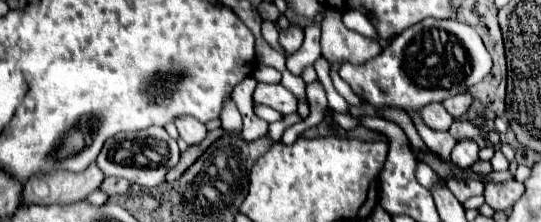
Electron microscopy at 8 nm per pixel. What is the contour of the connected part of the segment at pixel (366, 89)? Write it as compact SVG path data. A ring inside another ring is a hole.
M426 18L410 30L398 34L390 42L390 46L370 62L362 66L342 64L340 78L350 84L354 94L358 94L364 102L370 102L376 108L402 108L412 118L426 148L442 162L450 162L450 152L456 146L456 140L446 132L436 132L428 128L418 116L418 110L430 102L442 102L456 94L464 94L470 86L478 84L490 72L490 68L492 58L484 48L482 38L472 26L456 20ZM418 32L422 32L422 36L418 36Z

